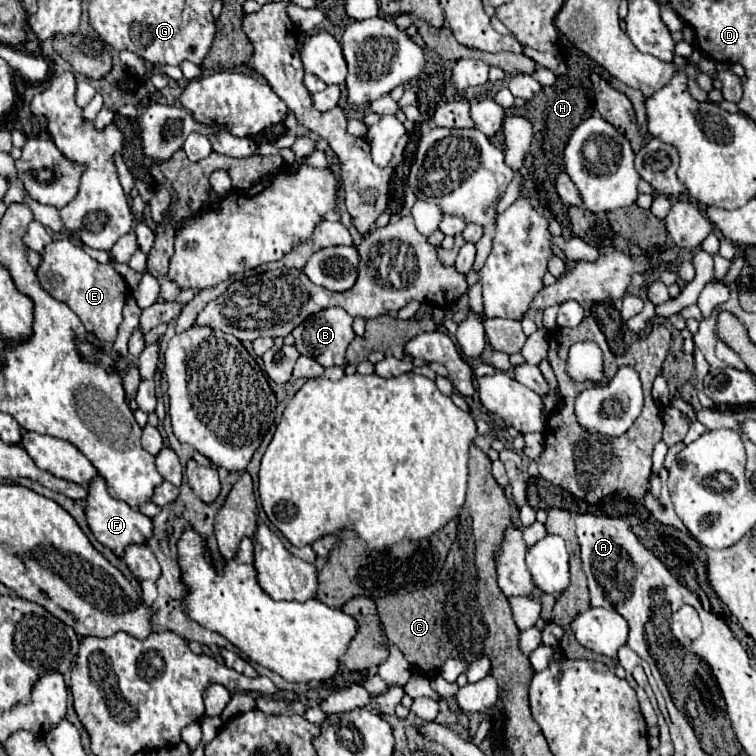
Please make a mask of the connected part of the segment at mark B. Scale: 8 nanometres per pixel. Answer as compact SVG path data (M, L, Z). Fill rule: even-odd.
M328 307L314 313L292 331L300 355L316 359L322 367L344 365L344 353L356 337L352 317L340 307Z

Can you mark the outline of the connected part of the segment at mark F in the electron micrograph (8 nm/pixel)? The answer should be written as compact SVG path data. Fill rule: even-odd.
M96 477L90 483L88 499L86 499L86 519L88 519L88 525L90 525L92 533L94 533L94 537L102 545L106 545L116 557L122 557L124 555L124 549L128 545L134 545L134 543L136 545L144 545L152 537L152 519L146 517L144 513L140 513L138 509L132 509L124 501L114 499L108 493L106 481L102 477Z

